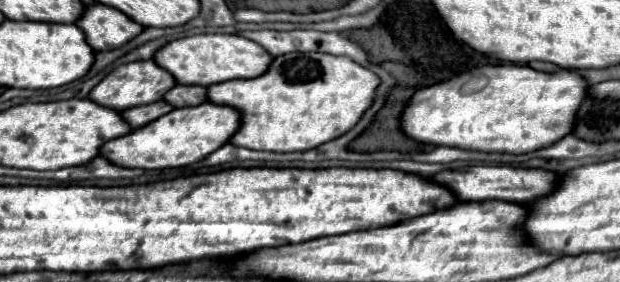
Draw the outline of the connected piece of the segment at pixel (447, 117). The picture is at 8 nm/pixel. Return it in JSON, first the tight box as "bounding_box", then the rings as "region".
{"bounding_box":[403,65,585,153],"region":[[[481,65],[471,71],[455,73],[435,85],[417,89],[407,101],[407,109],[403,109],[403,133],[415,141],[455,149],[475,149],[483,153],[529,153],[571,133],[585,89],[585,79],[565,69],[559,73],[541,73],[527,65]]]}

